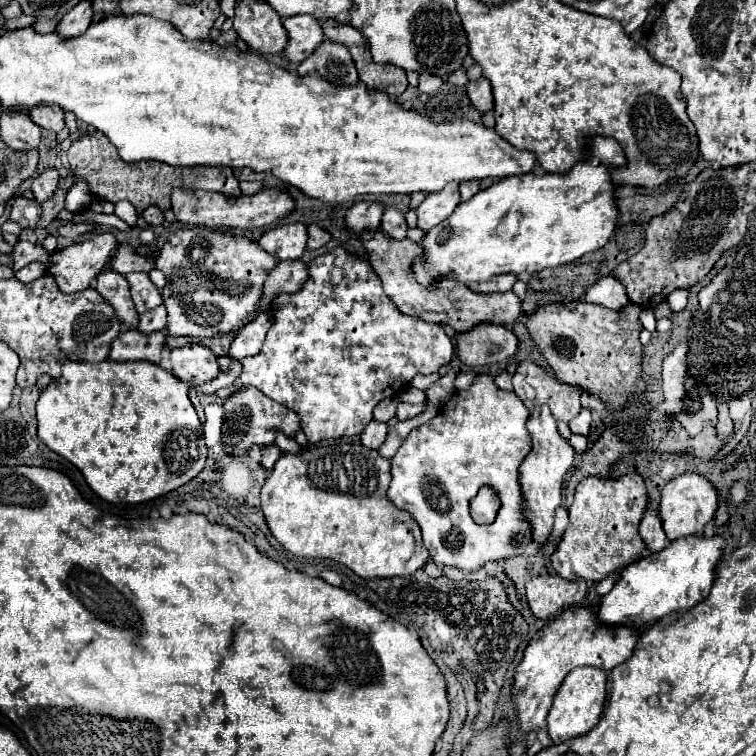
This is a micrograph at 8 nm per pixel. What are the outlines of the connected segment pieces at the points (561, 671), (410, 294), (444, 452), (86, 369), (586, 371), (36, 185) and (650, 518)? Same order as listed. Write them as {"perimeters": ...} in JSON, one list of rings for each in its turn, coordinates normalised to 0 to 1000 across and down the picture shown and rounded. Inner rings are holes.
{"perimeters":[[[[750,804],[737,817],[726,820],[700,849],[692,862],[692,873],[679,894],[679,926],[684,931],[684,955],[687,963],[700,971],[721,963],[721,950],[726,944],[731,921],[742,907],[745,897],[763,881],[787,881],[800,889],[829,873],[845,847],[845,839],[827,831],[806,831],[792,825],[787,812],[774,804]]],[[[504,302],[496,307],[480,307],[478,320],[488,336],[488,347],[496,357],[496,362],[501,365],[501,370],[507,376],[507,384],[528,405],[528,410],[533,415],[552,418],[565,426],[594,429],[604,439],[615,439],[634,426],[676,429],[689,413],[689,397],[684,394],[684,389],[679,384],[665,386],[665,389],[660,389],[660,386],[657,389],[634,389],[634,386],[623,386],[615,376],[607,376],[599,365],[586,365],[586,368],[575,370],[575,376],[570,376],[570,378],[554,376],[549,370],[549,360],[544,354],[544,349],[560,339],[560,325],[554,320],[546,320],[541,315],[530,317],[530,320],[517,317],[512,310],[507,310]]],[[[634,495],[623,513],[602,519],[570,558],[544,569],[525,601],[517,606],[520,635],[512,656],[525,672],[538,675],[549,685],[560,704],[560,720],[581,751],[594,749],[628,757],[644,743],[692,733],[694,722],[702,717],[702,690],[692,680],[692,651],[687,646],[687,616],[702,595],[702,577],[694,566],[697,550],[700,545],[692,540],[692,532],[681,519],[665,519],[663,513],[655,513],[652,497]],[[636,643],[649,643],[663,664],[657,688],[649,693],[631,693],[620,677],[620,664],[631,656]]],[[[89,479],[83,495],[49,529],[52,579],[65,595],[99,614],[120,648],[136,661],[147,667],[187,667],[247,640],[271,616],[271,577],[247,519],[250,511],[242,503],[202,479]]],[[[750,399],[750,402],[718,402],[713,405],[705,415],[697,418],[697,439],[705,447],[708,458],[713,466],[721,471],[726,484],[731,487],[734,497],[758,511],[769,511],[771,516],[792,524],[795,529],[803,532],[806,540],[821,540],[837,519],[848,521],[853,516],[853,508],[848,503],[848,452],[845,452],[845,439],[848,439],[848,418],[851,407],[845,402],[829,402],[821,410],[806,410],[795,407],[782,399]]],[[[60,225],[54,233],[49,233],[44,238],[41,251],[44,251],[44,259],[46,259],[46,265],[52,270],[62,267],[70,259],[70,254],[75,251],[75,238],[78,238],[78,228],[75,225]]],[[[866,675],[851,680],[848,696],[845,696],[845,706],[851,709],[851,714],[856,717],[856,722],[858,722],[861,730],[872,730],[872,728],[880,725],[882,709],[877,704],[877,693],[874,693],[872,680]]]]}

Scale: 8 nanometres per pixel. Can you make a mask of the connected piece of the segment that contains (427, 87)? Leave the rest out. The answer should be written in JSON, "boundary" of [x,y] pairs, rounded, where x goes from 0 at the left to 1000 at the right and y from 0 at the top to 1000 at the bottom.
{"boundary":[[[560,95],[560,98],[554,101],[554,119],[557,119],[557,122],[565,122],[565,124],[578,122],[578,119],[583,116],[583,111],[586,111],[586,106],[583,106],[581,101],[575,101],[575,98]]]}

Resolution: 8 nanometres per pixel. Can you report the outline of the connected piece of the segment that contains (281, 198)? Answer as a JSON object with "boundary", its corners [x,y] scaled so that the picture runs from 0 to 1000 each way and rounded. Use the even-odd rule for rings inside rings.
{"boundary":[[[231,249],[226,257],[229,280],[237,294],[250,299],[274,299],[274,302],[313,302],[313,304],[337,304],[356,299],[372,288],[377,288],[388,278],[388,262],[369,249],[348,249],[335,259],[316,259],[303,262],[290,254],[276,251],[250,251],[250,249]]]}

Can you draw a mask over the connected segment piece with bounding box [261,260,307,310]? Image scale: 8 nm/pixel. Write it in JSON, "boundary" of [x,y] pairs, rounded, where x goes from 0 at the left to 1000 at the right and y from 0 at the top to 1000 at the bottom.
{"boundary":[[[401,344],[369,347],[351,370],[351,386],[345,407],[353,410],[358,397],[372,386],[396,386],[396,378],[406,370],[406,349]]]}

